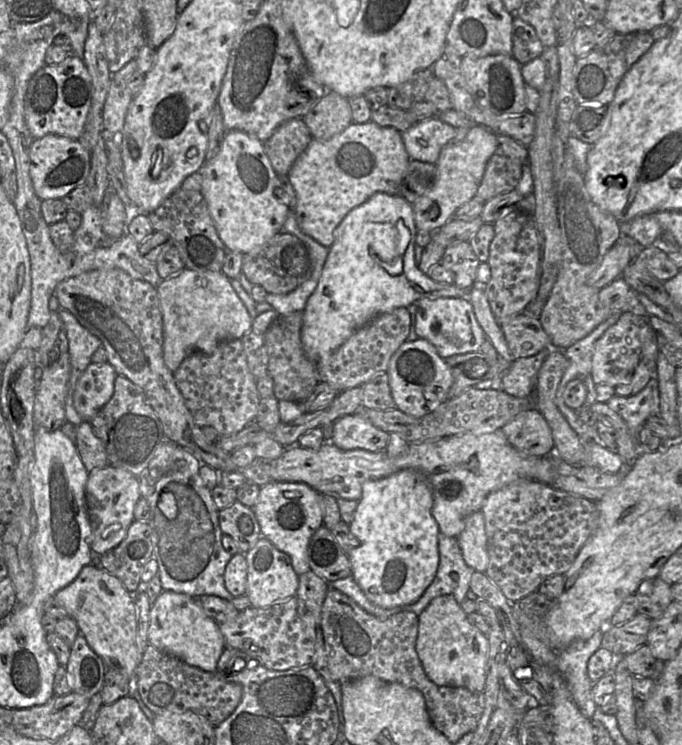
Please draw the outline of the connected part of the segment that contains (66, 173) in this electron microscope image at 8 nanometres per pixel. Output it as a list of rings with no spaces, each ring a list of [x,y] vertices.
[[[46,134],[33,140],[30,150],[30,176],[41,200],[61,199],[78,186],[86,184],[91,168],[91,154],[78,139]]]

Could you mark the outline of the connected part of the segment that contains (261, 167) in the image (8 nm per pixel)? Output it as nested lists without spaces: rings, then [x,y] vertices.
[[[238,130],[227,131],[219,152],[211,160],[205,161],[204,165],[202,166],[199,172],[202,175],[201,193],[207,203],[210,215],[213,219],[213,222],[217,230],[217,234],[219,235],[221,241],[226,246],[227,250],[237,251],[242,254],[249,253],[253,249],[258,248],[267,243],[276,233],[282,230],[282,227],[289,214],[289,208],[285,204],[280,202],[280,200],[275,196],[274,190],[276,187],[277,174],[274,171],[271,162],[265,152],[264,143],[260,141],[258,138]]]

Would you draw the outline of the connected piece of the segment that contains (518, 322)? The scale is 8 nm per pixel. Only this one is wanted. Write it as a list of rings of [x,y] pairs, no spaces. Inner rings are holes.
[[[519,314],[500,324],[513,360],[533,356],[547,347],[550,339],[538,318]]]

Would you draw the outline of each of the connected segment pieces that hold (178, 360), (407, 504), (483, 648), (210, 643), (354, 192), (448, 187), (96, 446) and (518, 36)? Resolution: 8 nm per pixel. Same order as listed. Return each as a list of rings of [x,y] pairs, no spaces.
[[[183,269],[157,287],[163,320],[163,357],[172,373],[192,352],[212,354],[219,343],[242,339],[252,329],[248,310],[222,271]]]
[[[403,469],[389,476],[375,480],[368,480],[362,484],[362,496],[358,501],[354,517],[348,524],[351,535],[357,541],[357,546],[352,548],[348,554],[348,558],[351,564],[351,576],[373,604],[382,608],[394,608],[397,606],[412,604],[423,595],[425,590],[432,583],[439,565],[438,535],[440,532],[438,523],[433,517],[433,504],[434,500],[432,491],[426,481],[418,473],[410,469]]]
[[[452,595],[434,598],[419,615],[416,651],[426,675],[435,684],[484,691],[489,641],[468,621],[467,614]]]
[[[163,590],[152,603],[148,642],[156,649],[206,672],[216,671],[225,649],[218,623],[204,612],[197,598],[168,590]]]
[[[372,120],[362,124],[352,122],[343,132],[328,140],[312,139],[288,174],[296,192],[294,213],[299,228],[321,245],[330,248],[334,242],[335,229],[352,209],[364,203],[376,192],[399,194],[409,161],[410,156],[401,132],[393,127],[379,126]]]
[[[480,124],[472,126],[462,141],[448,143],[442,148],[435,163],[438,177],[434,187],[411,204],[417,231],[435,232],[449,222],[460,206],[475,197],[487,162],[497,149],[497,134]]]
[[[89,421],[77,427],[76,447],[88,472],[109,465],[105,447]]]
[[[515,16],[513,20],[512,40],[512,56],[521,65],[541,56],[544,51],[544,46],[534,27],[518,16]]]

